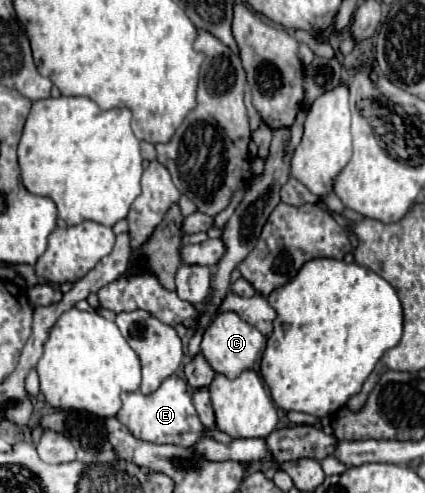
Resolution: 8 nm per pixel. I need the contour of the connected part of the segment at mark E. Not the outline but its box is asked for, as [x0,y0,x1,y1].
[116,376,204,448]

